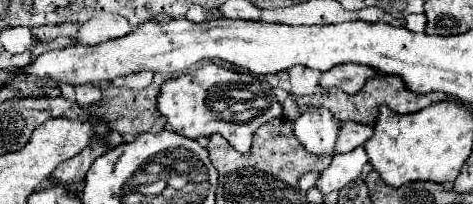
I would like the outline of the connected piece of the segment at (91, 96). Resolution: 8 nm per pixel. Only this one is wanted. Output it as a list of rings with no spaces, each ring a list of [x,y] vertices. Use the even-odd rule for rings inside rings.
[[[90,83],[74,85],[74,91],[76,91],[76,101],[78,101],[80,105],[92,105],[92,103],[96,103],[96,101],[102,97],[100,89],[94,87],[94,85],[90,85]]]

